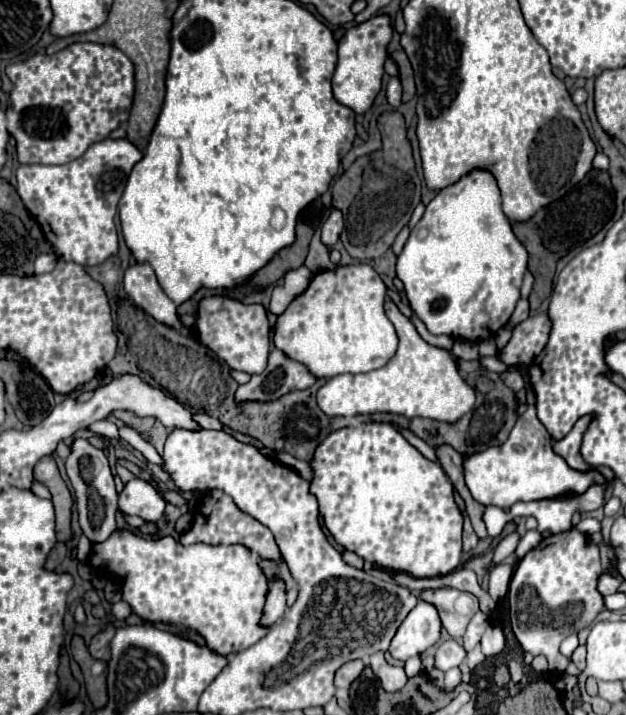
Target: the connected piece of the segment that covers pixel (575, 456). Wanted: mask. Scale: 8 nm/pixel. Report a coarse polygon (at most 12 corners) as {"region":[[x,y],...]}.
{"region":[[581,416],[567,436],[553,440],[553,452],[571,468],[593,468],[579,452],[587,424]]}

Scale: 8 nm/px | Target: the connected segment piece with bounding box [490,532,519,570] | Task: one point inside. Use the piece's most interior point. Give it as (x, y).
(507, 546)

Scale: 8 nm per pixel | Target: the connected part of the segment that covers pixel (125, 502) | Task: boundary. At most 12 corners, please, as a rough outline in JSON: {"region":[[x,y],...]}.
{"region":[[147,480],[119,492],[119,510],[147,522],[163,518],[165,500]]}

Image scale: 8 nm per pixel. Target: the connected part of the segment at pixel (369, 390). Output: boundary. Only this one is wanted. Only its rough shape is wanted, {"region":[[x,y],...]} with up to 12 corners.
{"region":[[395,302],[399,338],[379,370],[317,392],[329,416],[373,412],[455,422],[475,404],[449,350]]}

